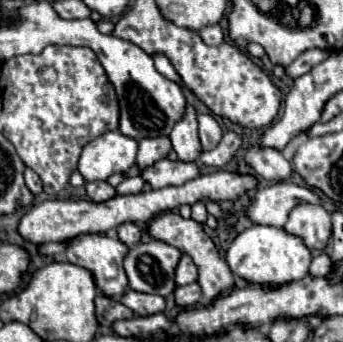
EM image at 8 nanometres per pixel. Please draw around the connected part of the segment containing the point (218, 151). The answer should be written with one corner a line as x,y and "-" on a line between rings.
225,132
221,142
213,150
201,150
199,162
205,164
205,166
221,168
235,156
239,146
241,146
241,136
235,134
235,132

